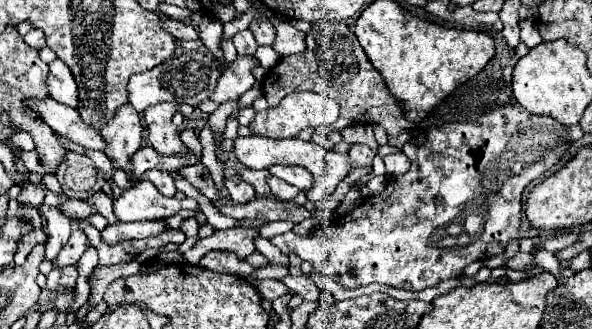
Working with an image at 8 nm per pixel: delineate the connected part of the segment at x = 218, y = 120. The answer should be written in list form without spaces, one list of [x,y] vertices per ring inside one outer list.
[[[226,101],[226,103],[218,105],[218,109],[208,117],[206,123],[212,127],[212,135],[214,135],[216,141],[222,141],[222,133],[224,133],[222,127],[224,127],[228,115],[230,115],[234,109],[236,109],[236,101]]]

